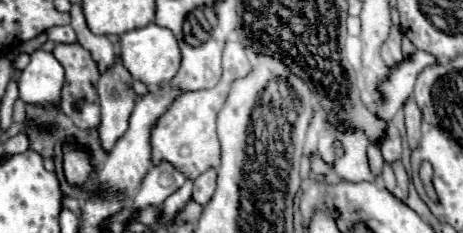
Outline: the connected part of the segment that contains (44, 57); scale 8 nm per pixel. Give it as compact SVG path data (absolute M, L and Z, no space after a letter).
M36 50L30 64L22 70L18 90L30 104L58 104L64 84L64 68L52 52Z

